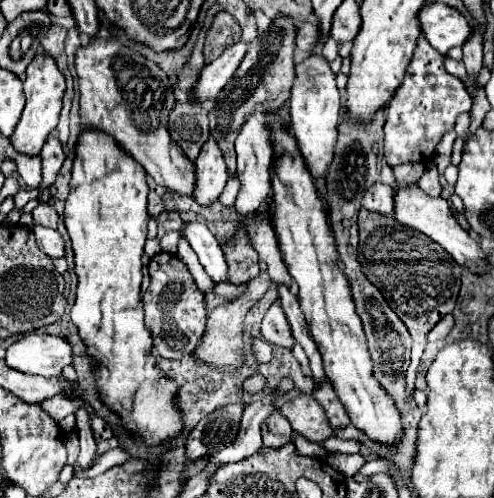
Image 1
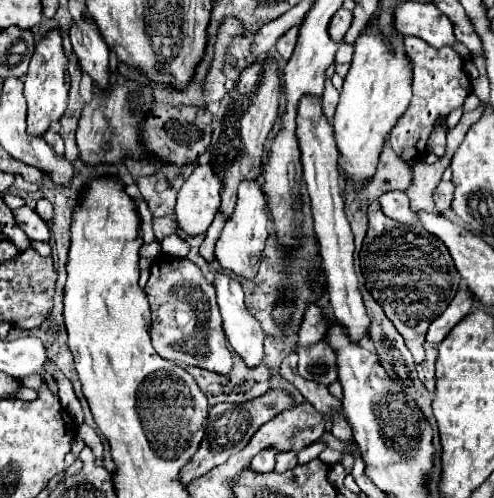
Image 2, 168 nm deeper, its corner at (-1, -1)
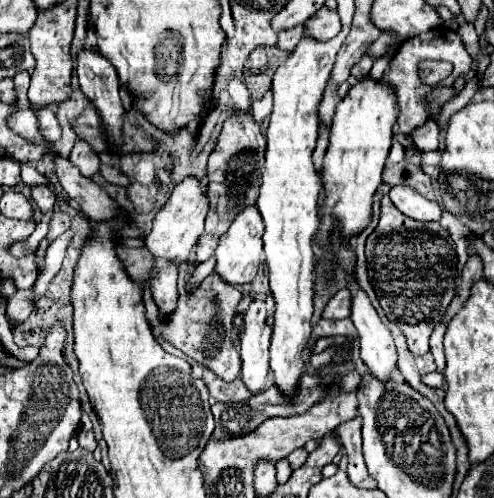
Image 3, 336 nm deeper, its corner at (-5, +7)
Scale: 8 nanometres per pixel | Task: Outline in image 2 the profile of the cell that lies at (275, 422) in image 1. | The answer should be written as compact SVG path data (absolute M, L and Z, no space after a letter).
M263 448L263 452L259 452L253 462L251 462L251 468L255 472L271 472L275 468L275 448Z

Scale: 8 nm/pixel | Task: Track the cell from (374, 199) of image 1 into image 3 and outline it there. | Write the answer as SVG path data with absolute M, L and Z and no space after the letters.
M395 186L389 192L389 198L397 206L397 210L419 222L437 222L443 214L443 208L437 202L425 200L419 192L407 186Z

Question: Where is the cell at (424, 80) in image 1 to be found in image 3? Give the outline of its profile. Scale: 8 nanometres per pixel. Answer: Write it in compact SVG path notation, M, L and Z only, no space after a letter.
M435 28L431 32L423 32L419 36L413 36L409 40L405 40L393 60L389 62L389 66L385 68L383 72L383 82L387 82L393 90L395 90L395 96L397 96L397 104L399 104L399 116L397 116L397 122L399 122L399 132L403 134L409 134L413 128L421 126L429 114L427 114L427 108L425 108L425 96L431 92L429 86L425 86L421 80L419 80L419 74L417 74L417 64L421 60L445 60L445 62L451 62L453 66L453 72L449 78L445 78L441 84L443 86L451 86L455 82L455 78L459 74L465 74L473 62L473 58L469 56L469 52L465 50L459 34L455 30L449 30L449 28Z

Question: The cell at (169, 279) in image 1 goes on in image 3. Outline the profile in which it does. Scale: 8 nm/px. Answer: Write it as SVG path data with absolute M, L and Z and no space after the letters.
M177 262L179 266L179 292L181 298L177 302L175 312L169 316L167 322L159 322L159 312L155 310L155 302L151 300L149 292L143 292L143 302L147 308L147 320L151 326L165 338L169 340L175 348L179 348L183 354L189 358L201 362L207 366L211 372L215 372L221 380L233 382L241 374L241 358L237 346L231 342L233 334L233 316L235 316L235 306L241 300L241 292L235 286L229 286L219 280L219 276L211 274L205 278L205 282L195 290L191 296L185 294L185 280L193 274L193 268L187 262Z

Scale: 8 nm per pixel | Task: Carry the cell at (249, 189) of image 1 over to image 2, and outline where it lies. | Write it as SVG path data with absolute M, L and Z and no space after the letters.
M259 174L253 180L243 180L239 184L239 196L237 196L237 206L227 220L217 244L215 244L215 258L219 260L221 268L231 270L233 274L241 274L245 278L253 278L259 268L259 256L267 240L267 224L269 224L269 200L267 194L263 192L263 174Z

